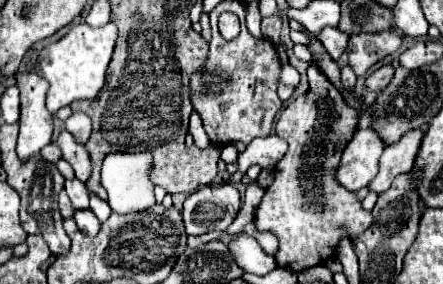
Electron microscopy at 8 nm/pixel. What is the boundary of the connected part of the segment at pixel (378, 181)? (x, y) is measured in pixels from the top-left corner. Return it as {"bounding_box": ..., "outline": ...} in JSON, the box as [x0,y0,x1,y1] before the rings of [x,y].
{"bounding_box":[368,128,424,194],"outline":[[[414,128],[414,130],[408,130],[406,134],[402,134],[402,138],[398,142],[388,144],[380,156],[380,172],[368,184],[368,188],[382,194],[384,190],[388,190],[388,186],[392,184],[392,178],[396,174],[412,170],[422,138],[424,138],[424,132]]]}

